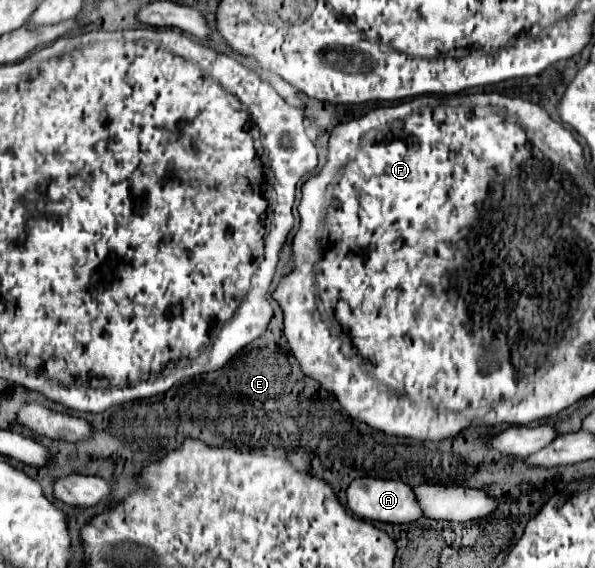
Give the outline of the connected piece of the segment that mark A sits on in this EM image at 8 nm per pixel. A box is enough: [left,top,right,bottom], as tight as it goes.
[348,478,422,524]

